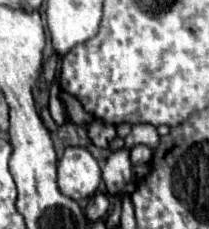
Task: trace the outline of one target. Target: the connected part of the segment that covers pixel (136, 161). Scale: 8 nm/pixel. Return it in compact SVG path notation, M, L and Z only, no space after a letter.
M138 144L138 146L134 146L134 148L130 150L130 160L132 160L134 166L148 164L150 158L152 158L152 150L150 150L148 146L144 146L144 144Z

